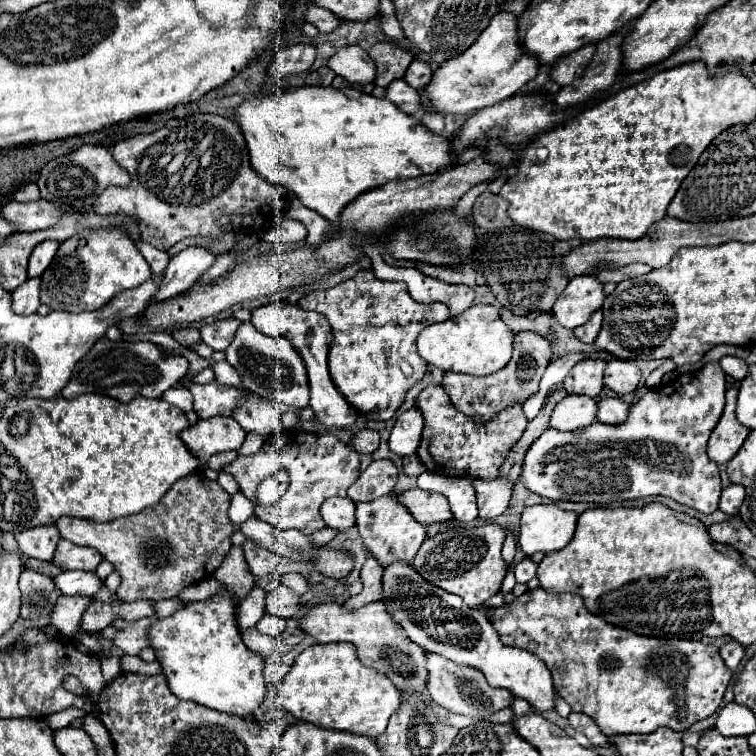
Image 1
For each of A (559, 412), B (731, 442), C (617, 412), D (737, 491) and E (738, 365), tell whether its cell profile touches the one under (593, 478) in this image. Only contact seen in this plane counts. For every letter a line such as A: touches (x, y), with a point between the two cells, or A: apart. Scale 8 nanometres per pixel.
A: touches (571, 430)
B: touches (714, 428)
C: touches (615, 423)
D: touches (718, 498)
E: touches (722, 367)

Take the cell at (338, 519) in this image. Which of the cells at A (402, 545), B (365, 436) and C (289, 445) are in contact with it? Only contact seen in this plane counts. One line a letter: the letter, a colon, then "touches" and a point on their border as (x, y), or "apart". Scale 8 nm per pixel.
A: touches (354, 513)
B: apart
C: touches (323, 502)

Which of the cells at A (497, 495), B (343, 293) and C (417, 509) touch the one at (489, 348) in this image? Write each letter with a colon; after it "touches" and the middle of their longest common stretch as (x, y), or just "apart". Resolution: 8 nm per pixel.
A: apart
B: touches (418, 337)
C: apart

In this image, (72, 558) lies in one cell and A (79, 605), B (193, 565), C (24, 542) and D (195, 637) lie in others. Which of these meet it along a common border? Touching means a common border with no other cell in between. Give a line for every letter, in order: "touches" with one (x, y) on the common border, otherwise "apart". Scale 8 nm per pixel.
A: apart
B: touches (82, 546)
C: touches (55, 549)
D: apart

